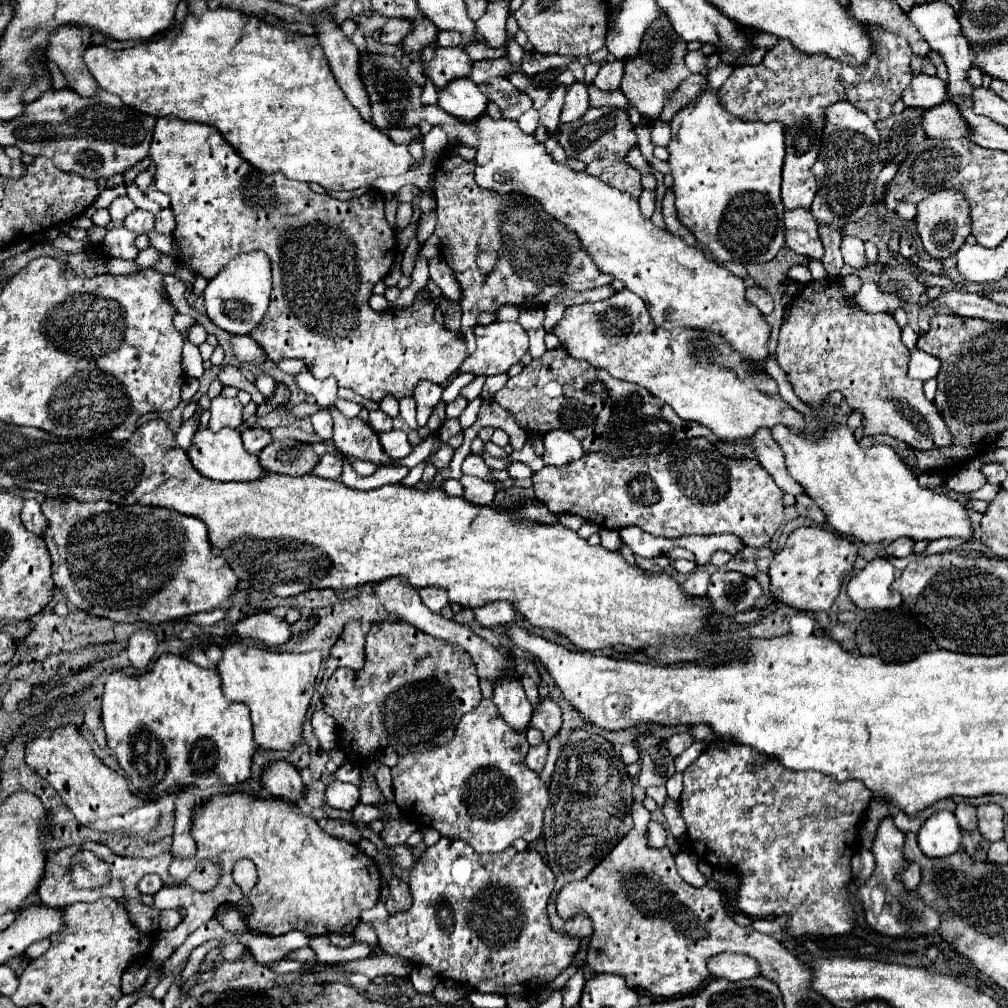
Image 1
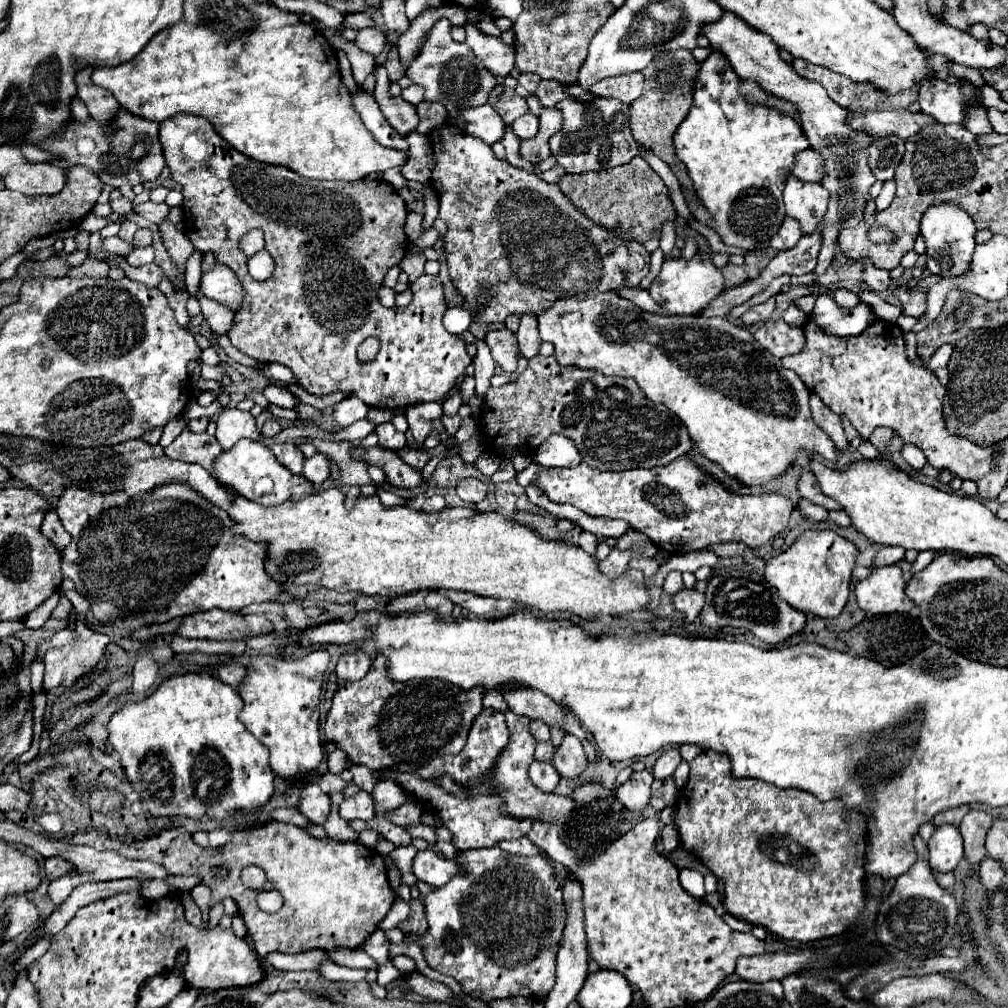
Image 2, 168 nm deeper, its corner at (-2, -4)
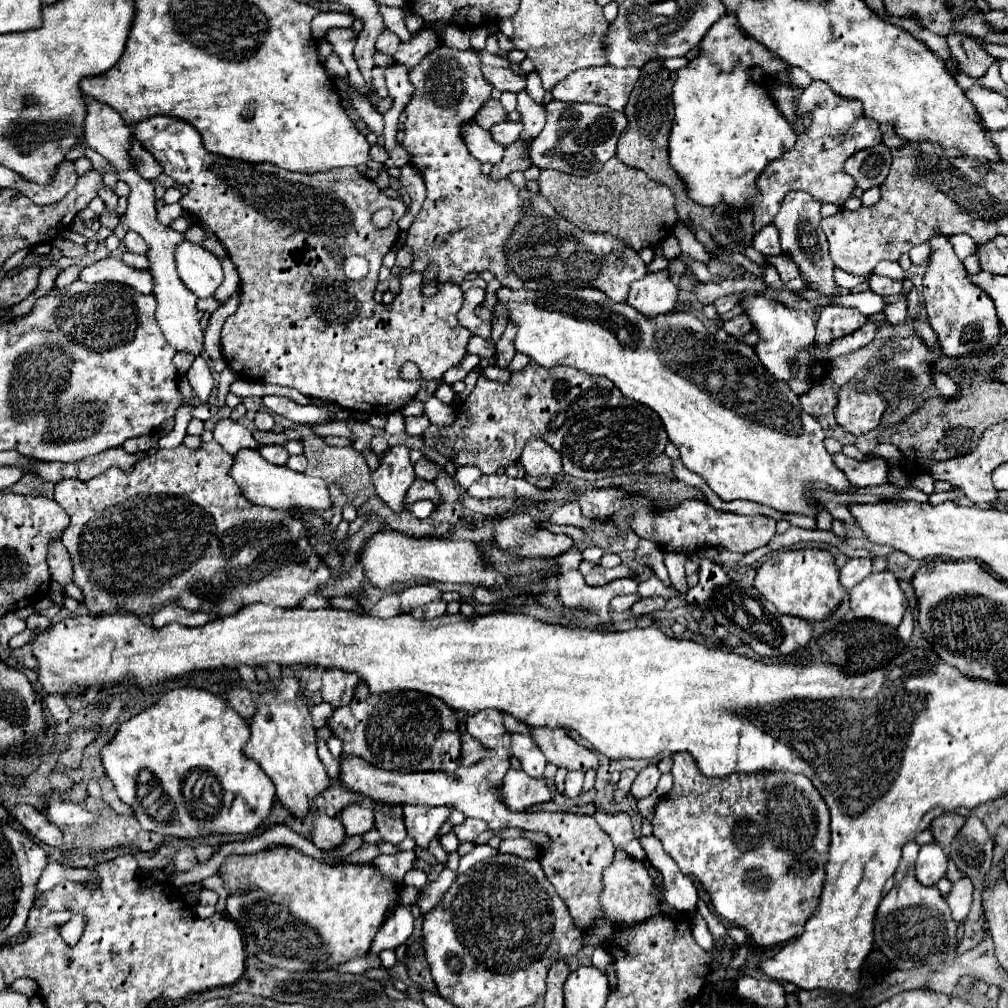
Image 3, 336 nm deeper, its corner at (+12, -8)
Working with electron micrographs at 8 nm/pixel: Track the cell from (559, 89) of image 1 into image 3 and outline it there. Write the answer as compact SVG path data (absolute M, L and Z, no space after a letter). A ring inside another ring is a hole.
M517 140L511 146L507 146L503 152L503 160L493 166L491 176L499 180L499 178L509 176L513 170L527 170L531 166L531 160L527 154L527 144L529 144L527 140Z

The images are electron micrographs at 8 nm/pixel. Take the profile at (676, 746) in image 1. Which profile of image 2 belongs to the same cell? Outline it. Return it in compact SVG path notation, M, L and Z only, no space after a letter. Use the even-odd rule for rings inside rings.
M671 748L671 750L663 752L659 756L659 760L655 762L655 778L657 780L669 778L675 772L675 768L679 766L679 762L681 762L681 754L679 754L677 748Z

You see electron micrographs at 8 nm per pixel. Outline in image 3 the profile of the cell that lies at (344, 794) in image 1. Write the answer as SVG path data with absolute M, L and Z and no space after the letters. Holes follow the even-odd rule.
M349 804L339 812L347 836L363 834L373 828L373 808L367 804Z

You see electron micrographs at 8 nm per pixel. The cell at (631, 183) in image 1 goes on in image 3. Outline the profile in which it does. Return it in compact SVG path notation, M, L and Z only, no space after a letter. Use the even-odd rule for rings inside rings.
M619 158L589 176L569 176L557 170L541 170L539 192L553 204L557 214L585 232L603 232L635 248L657 248L677 224L675 198L667 186L653 182L645 172L623 164Z

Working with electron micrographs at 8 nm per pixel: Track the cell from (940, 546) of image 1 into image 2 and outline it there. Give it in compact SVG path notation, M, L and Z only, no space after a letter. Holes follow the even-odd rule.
M921 552L921 554L917 556L917 560L911 564L911 570L909 570L909 572L911 572L911 574L921 572L921 570L923 570L931 560L933 560L933 556L935 556L933 552Z

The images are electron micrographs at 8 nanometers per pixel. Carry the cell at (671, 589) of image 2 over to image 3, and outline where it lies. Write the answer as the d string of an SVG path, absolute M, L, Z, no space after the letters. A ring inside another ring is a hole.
M629 594L629 596L615 596L611 600L611 610L621 612L621 610L629 610L641 596L639 594Z

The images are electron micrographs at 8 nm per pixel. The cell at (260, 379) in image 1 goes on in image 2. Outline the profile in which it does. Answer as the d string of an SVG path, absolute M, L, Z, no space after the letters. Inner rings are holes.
M267 386L263 390L265 398L275 404L275 406L281 406L281 408L295 408L299 404L299 400L285 388L279 388L279 386Z

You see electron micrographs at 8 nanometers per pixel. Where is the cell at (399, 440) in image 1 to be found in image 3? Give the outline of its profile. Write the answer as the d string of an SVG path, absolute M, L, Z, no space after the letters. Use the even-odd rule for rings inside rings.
M421 458L419 462L413 464L413 470L415 470L415 476L417 478L423 478L423 480L433 480L437 476L437 470L439 466L433 464L433 462L427 462L425 458Z

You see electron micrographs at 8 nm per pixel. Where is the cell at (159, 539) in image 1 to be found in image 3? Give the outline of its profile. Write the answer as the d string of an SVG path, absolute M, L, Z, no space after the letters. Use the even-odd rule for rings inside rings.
M217 442L201 444L195 450L181 444L173 450L157 450L157 454L151 454L145 460L141 460L139 464L135 464L131 470L131 482L129 482L129 474L125 476L119 468L109 468L107 472L103 472L101 476L97 476L93 480L81 482L81 480L69 478L69 480L61 480L55 486L53 498L69 516L69 526L63 530L61 540L63 540L65 548L71 556L71 562L73 562L73 582L81 588L81 592L85 596L85 606L89 608L91 614L127 612L127 614L135 614L137 618L143 620L145 616L153 616L155 612L159 612L165 604L177 604L187 610L199 610L199 612L217 614L217 616L237 614L241 608L245 608L249 604L257 604L257 602L291 608L291 606L297 606L309 592L317 590L319 584L329 580L331 574L329 574L327 566L323 564L323 560L319 558L319 554L315 552L315 548L309 544L309 540L305 540L305 532L301 532L301 524L297 524L297 520L289 520L289 516L285 516L285 512L281 512L281 510L249 504L249 500L245 500L245 496L241 496L241 492L233 484L233 480L229 480L231 464L233 464L233 456L227 454Z

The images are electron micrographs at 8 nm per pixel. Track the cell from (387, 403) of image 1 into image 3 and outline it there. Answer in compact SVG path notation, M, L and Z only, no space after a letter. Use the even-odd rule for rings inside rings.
M393 412L387 416L387 424L383 428L387 434L399 436L401 432L405 432L405 424L403 424L403 414L401 412Z

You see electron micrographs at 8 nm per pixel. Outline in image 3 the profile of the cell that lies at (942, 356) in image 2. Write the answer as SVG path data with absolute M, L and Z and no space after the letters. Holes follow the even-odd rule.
M935 232L927 244L931 246L931 256L927 260L927 272L923 276L923 300L929 316L929 324L937 334L939 348L943 354L953 356L953 348L993 348L999 340L999 318L993 308L993 300L975 286L963 266L955 256L951 238Z

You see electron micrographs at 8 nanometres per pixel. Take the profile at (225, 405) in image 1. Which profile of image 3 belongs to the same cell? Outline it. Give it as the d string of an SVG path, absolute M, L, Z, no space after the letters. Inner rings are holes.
M225 418L225 420L217 420L215 422L215 428L213 428L213 440L219 442L223 446L223 450L227 454L235 454L237 450L241 448L259 448L257 440L253 438L251 430L245 428L243 424L231 420L231 418Z

